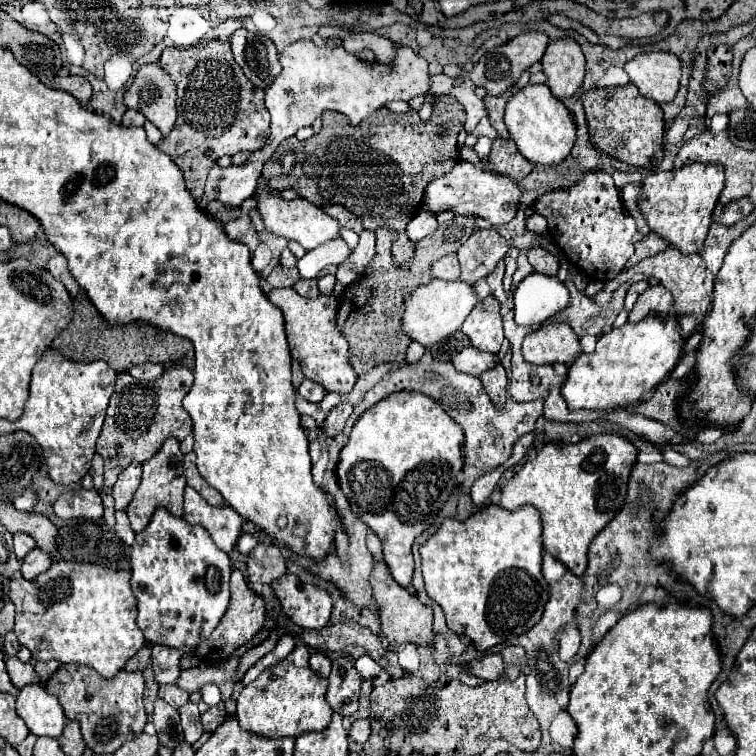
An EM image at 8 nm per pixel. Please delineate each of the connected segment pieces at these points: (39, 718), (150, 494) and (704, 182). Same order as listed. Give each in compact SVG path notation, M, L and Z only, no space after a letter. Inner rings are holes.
M31 684L17 696L17 714L35 736L59 738L65 728L65 714L59 700L41 684Z
M167 438L165 444L161 446L161 450L151 460L147 460L143 464L143 480L141 480L141 484L139 484L139 488L137 488L131 504L127 508L127 516L131 520L133 532L135 534L141 532L149 524L153 512L157 508L161 508L161 506L167 508L173 516L181 516L183 514L183 490L185 490L183 452L179 450L179 440Z
M689 164L671 172L653 172L641 182L637 206L647 220L651 232L667 238L667 242L673 244L677 250L685 254L695 254L703 248L713 208L723 190L723 180L723 166L713 164Z

